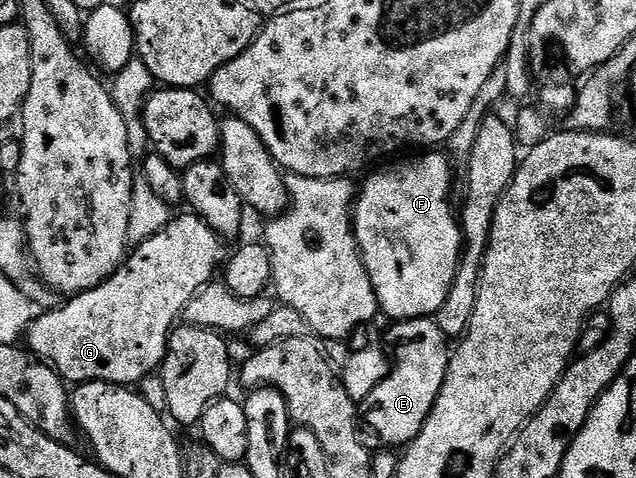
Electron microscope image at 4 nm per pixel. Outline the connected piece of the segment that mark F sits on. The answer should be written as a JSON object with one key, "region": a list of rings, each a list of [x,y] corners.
{"region":[[[426,151],[423,153],[426,153],[423,155],[423,157],[414,157],[411,159],[411,161],[395,160],[393,163],[390,163],[395,163],[395,165],[390,165],[387,167],[387,169],[382,169],[379,171],[379,173],[372,174],[371,177],[368,178],[367,181],[363,183],[363,185],[360,185],[360,188],[357,190],[356,200],[354,202],[354,211],[352,214],[354,218],[354,237],[358,240],[358,250],[362,252],[362,262],[364,263],[364,267],[366,268],[366,270],[368,271],[368,275],[372,279],[372,287],[376,291],[376,299],[378,300],[379,310],[381,310],[383,314],[387,313],[388,316],[394,317],[390,319],[393,319],[398,323],[401,323],[403,321],[411,321],[412,319],[416,319],[417,317],[434,317],[435,314],[437,314],[438,308],[441,307],[444,303],[444,299],[448,299],[448,291],[450,290],[450,288],[452,287],[452,283],[454,282],[454,276],[456,275],[456,271],[458,270],[459,264],[461,262],[462,250],[464,248],[462,226],[460,224],[459,218],[456,216],[455,210],[454,213],[452,210],[450,210],[450,184],[452,184],[454,181],[454,169],[452,166],[450,166],[449,159],[446,158],[444,154],[442,154],[442,151]]]}

